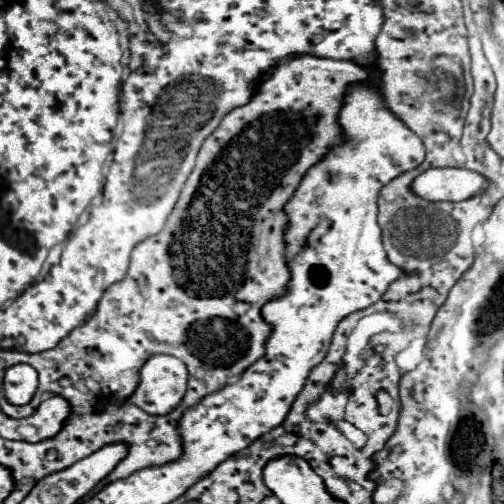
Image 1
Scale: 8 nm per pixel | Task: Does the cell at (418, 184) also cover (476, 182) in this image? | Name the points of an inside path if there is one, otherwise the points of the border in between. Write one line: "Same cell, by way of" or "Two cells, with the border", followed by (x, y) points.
Same cell, by way of (447, 182)

